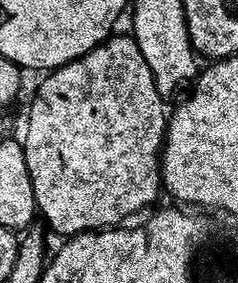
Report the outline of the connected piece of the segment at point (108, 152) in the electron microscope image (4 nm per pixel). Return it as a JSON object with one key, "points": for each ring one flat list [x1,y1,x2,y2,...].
{"points":[[113,34,104,43,94,46,86,54,66,62,61,68,53,68,48,76,36,88,36,97,28,108,28,129,22,135,24,157,26,158,26,170,30,170,30,182,34,186,34,198,36,199,37,213,44,216,43,223,49,229,60,235,60,238,77,236,83,232,94,232,102,228,120,226,125,223,127,216,140,212,143,208,151,209,159,196,162,196,162,181,160,179,160,153,164,147,164,134,168,127,166,115,166,102,158,94,158,86,154,82,154,74,150,74,150,66,146,66,146,58,142,58,142,50,138,50,135,40,131,35]]}

